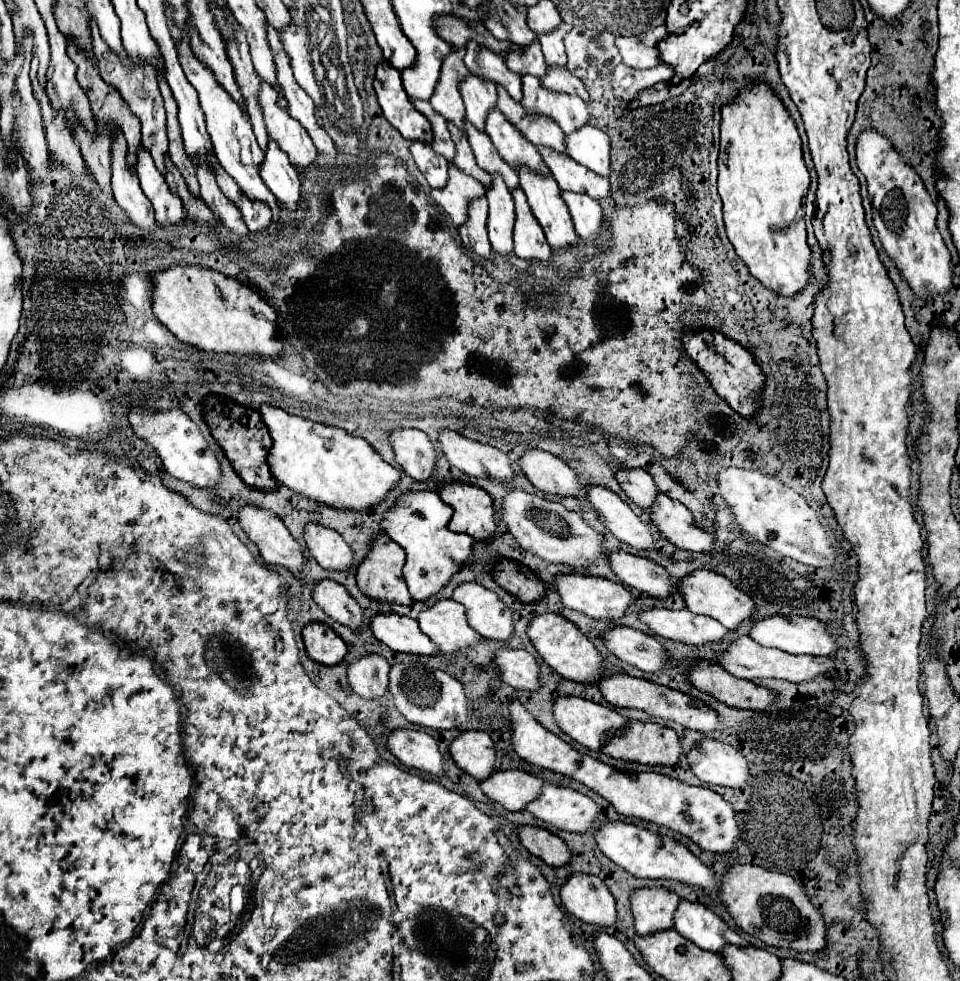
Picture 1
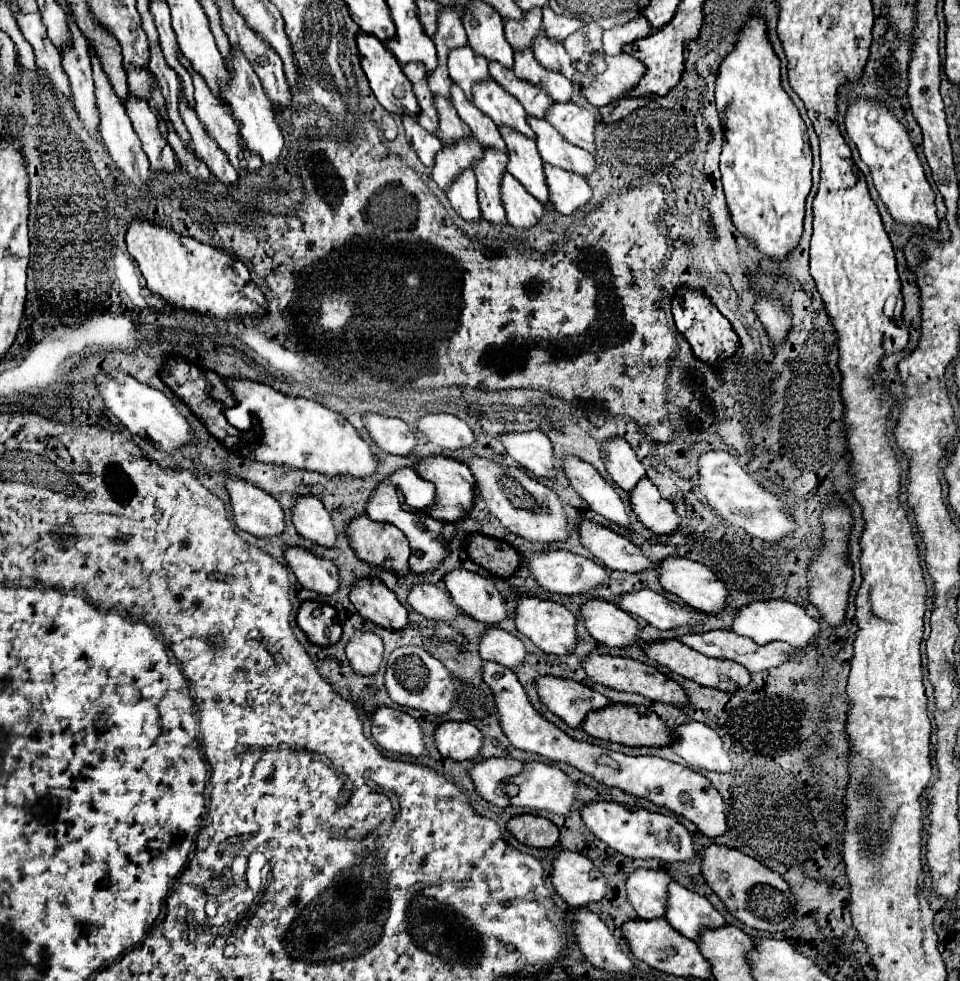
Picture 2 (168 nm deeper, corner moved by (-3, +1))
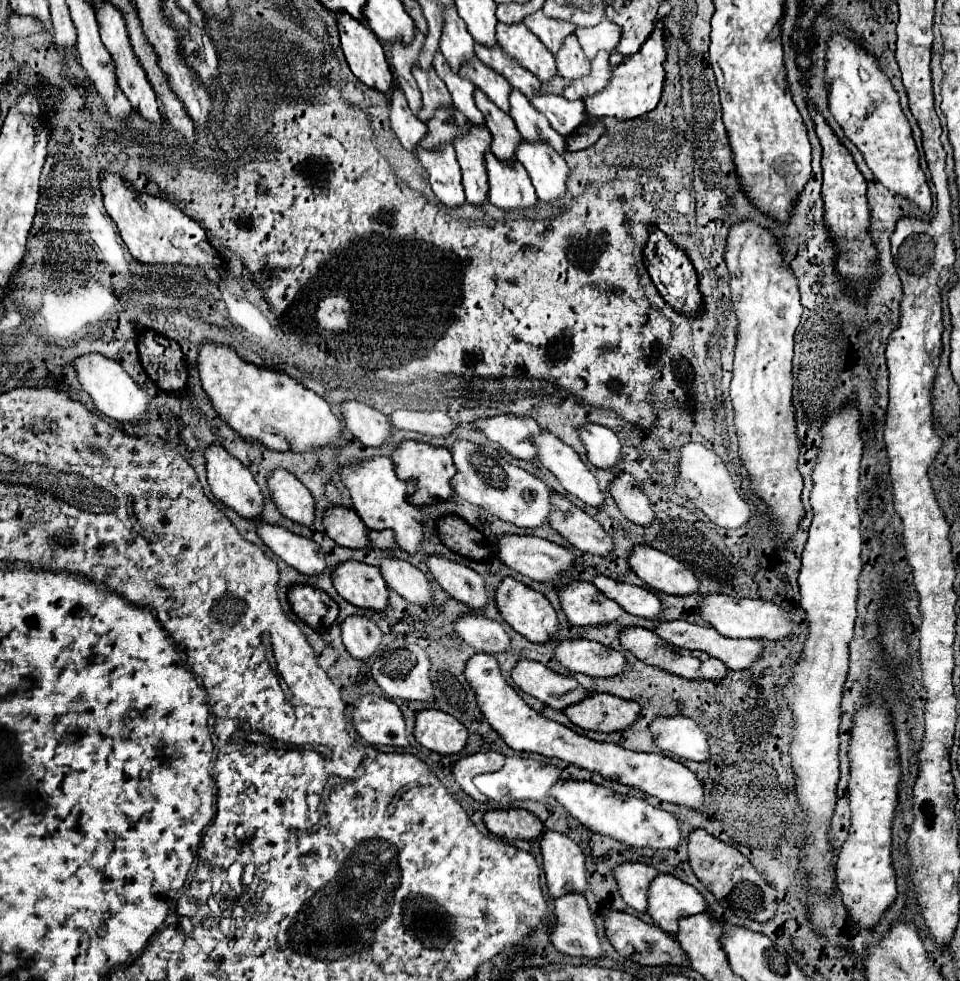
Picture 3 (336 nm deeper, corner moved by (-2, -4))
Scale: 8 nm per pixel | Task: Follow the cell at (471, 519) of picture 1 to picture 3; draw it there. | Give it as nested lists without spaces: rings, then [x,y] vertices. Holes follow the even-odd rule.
[[[402,441],[400,447],[396,449],[396,453],[392,455],[392,459],[396,461],[396,471],[398,471],[400,479],[416,479],[418,481],[418,491],[410,499],[412,505],[424,507],[424,505],[432,505],[438,499],[446,501],[446,499],[450,499],[454,495],[454,489],[452,489],[450,481],[456,475],[456,467],[452,463],[452,455],[450,455],[448,449],[432,447],[428,443]]]

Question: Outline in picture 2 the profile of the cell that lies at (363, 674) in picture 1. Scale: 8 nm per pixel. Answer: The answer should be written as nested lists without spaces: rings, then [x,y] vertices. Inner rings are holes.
[[[357,630],[347,642],[345,652],[355,672],[371,676],[379,670],[379,664],[383,660],[383,640],[373,632]]]

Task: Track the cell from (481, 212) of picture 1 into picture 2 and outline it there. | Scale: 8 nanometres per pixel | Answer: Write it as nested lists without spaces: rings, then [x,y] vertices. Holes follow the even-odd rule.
[[[471,168],[463,170],[453,182],[451,186],[445,190],[451,206],[455,208],[455,212],[465,218],[465,220],[477,220],[481,218],[479,214],[479,200],[475,194],[475,174]]]

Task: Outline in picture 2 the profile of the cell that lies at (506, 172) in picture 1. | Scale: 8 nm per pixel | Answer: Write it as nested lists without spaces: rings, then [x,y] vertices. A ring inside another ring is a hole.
[[[455,82],[451,84],[451,102],[455,104],[459,118],[471,128],[473,136],[481,142],[483,148],[493,146],[497,150],[507,150],[495,122],[491,122],[491,118],[487,118],[473,102],[467,102],[467,96],[463,90],[459,90],[459,86],[455,86]]]

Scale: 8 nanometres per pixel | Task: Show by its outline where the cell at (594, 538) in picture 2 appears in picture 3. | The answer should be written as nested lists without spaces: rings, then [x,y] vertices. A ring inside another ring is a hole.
[[[552,493],[552,513],[548,521],[570,545],[584,553],[606,557],[614,549],[612,537],[598,521],[556,493]]]

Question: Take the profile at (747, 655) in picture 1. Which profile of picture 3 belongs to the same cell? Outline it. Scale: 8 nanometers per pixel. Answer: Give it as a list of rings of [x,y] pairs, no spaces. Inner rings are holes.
[[[662,621],[656,629],[656,635],[662,637],[666,643],[672,643],[674,647],[682,647],[682,649],[700,649],[716,659],[720,659],[722,663],[726,663],[730,669],[734,671],[742,671],[752,667],[764,653],[764,643],[758,639],[726,639],[722,635],[718,635],[718,631],[714,631],[712,627],[700,627],[700,625],[692,625],[688,621]]]

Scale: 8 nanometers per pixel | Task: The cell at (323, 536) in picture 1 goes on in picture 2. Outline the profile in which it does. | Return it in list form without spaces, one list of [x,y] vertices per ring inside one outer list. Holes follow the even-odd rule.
[[[295,496],[291,520],[303,538],[309,538],[309,540],[323,544],[323,546],[335,544],[337,534],[335,534],[331,516],[317,498]]]

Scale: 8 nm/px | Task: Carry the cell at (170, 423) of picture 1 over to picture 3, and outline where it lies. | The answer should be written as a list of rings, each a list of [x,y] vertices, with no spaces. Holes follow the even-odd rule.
[[[90,353],[84,355],[80,359],[76,359],[76,373],[78,373],[78,381],[82,385],[82,389],[92,397],[96,409],[106,415],[112,417],[124,425],[140,425],[144,423],[144,417],[150,415],[150,399],[148,395],[132,381],[132,377],[122,369],[120,363],[106,359],[98,353]]]

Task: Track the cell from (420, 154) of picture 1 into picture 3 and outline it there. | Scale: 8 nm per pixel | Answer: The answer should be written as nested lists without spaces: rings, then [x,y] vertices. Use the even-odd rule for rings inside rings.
[[[396,89],[390,97],[390,125],[408,151],[414,151],[414,147],[418,147],[418,143],[428,133],[428,127],[410,111],[400,89]]]

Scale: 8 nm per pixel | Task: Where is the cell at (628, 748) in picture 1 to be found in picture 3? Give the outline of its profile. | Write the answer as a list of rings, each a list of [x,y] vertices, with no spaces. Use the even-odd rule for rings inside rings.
[[[594,693],[582,703],[572,705],[564,713],[574,725],[584,731],[614,733],[632,727],[640,717],[640,705],[634,701],[618,699],[608,693]]]

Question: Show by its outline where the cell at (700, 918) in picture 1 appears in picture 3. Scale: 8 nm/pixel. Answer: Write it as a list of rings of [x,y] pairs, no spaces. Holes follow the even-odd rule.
[[[658,875],[648,889],[648,913],[654,923],[670,935],[678,933],[678,921],[696,913],[706,913],[706,899],[672,875]]]

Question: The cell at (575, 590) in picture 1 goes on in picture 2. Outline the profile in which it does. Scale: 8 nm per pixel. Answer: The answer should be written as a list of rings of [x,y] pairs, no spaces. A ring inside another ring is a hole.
[[[543,550],[543,552],[531,552],[527,560],[527,568],[533,574],[533,578],[539,582],[541,588],[547,592],[557,592],[557,594],[585,594],[587,590],[593,590],[595,586],[601,586],[605,582],[607,572],[597,566],[593,560],[567,552],[567,550]]]

